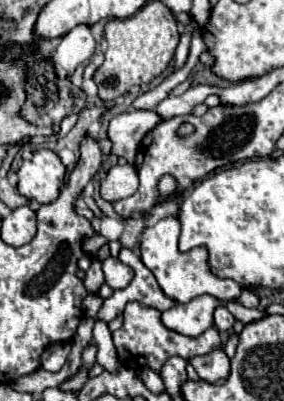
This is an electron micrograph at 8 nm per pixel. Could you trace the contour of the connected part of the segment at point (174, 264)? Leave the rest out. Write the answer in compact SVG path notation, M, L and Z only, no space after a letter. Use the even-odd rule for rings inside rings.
M166 217L160 219L154 227L146 227L140 235L140 259L142 263L156 275L160 289L178 303L188 303L198 295L212 295L220 301L238 299L242 287L236 281L220 279L214 273L210 273L206 251L204 249L192 249L190 253L180 253L178 249L178 237L180 237L180 221L178 217Z

